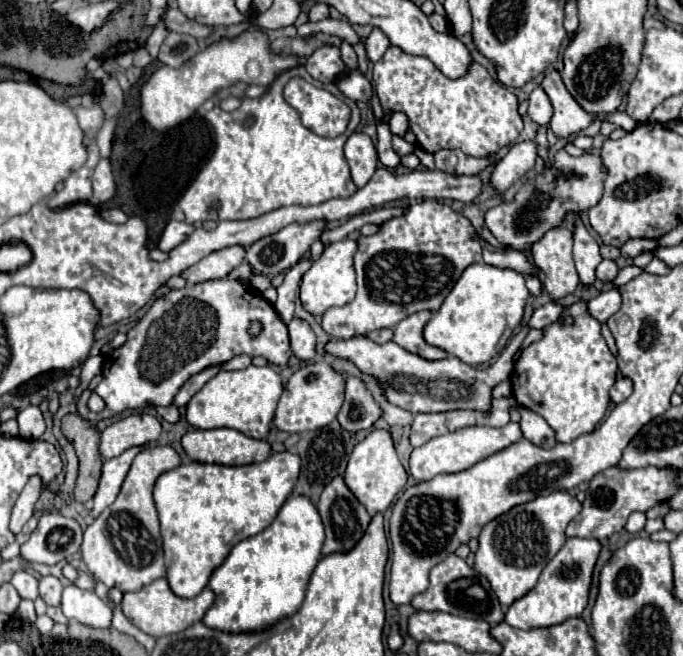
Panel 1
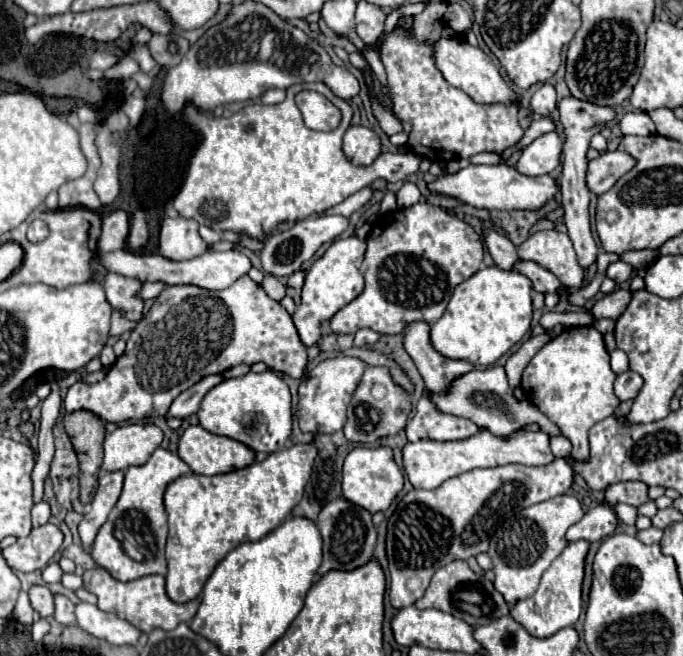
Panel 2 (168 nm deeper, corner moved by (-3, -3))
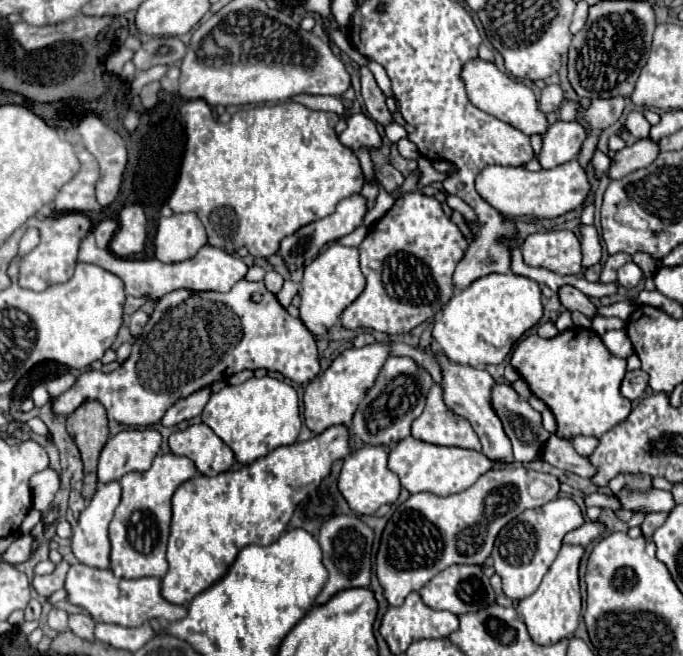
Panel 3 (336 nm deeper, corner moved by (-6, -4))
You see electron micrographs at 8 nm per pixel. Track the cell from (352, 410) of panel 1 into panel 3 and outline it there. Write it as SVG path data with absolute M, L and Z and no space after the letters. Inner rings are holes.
M389 356L373 388L365 394L353 416L353 424L349 428L351 436L371 446L387 446L391 442L407 438L411 434L411 422L423 412L425 396L431 384L431 376L421 370L411 358Z

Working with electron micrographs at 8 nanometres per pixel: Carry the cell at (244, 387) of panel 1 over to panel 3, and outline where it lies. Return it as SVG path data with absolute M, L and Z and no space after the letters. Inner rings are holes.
M273 376L249 378L239 386L221 388L211 394L201 418L235 452L241 464L251 464L279 446L293 444L301 430L297 392L293 386Z

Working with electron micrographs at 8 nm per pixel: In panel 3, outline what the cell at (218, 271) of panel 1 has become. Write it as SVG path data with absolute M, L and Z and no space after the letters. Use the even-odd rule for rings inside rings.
M87 234L81 240L79 262L97 264L97 266L113 272L115 276L119 276L123 280L127 294L137 296L137 298L147 296L151 300L159 300L163 294L179 290L179 288L187 288L187 290L195 290L195 292L203 292L203 290L229 292L233 288L233 284L237 284L247 274L247 264L241 258L223 252L221 248L203 246L197 252L195 258L189 258L189 260L177 262L177 264L163 264L163 262L159 262L155 258L153 260L127 260L127 258L119 258L111 250L97 248L95 240L93 240L93 234Z

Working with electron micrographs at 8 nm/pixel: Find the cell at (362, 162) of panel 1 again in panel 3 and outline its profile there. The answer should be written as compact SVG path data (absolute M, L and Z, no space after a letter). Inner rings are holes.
M353 114L347 120L345 132L339 136L341 144L357 152L359 148L381 148L381 136L377 132L377 126L371 118L365 114Z

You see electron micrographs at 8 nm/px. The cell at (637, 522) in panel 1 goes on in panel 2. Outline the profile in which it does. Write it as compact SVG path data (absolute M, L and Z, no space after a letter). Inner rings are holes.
M616 503L614 511L616 511L620 521L624 521L626 525L634 525L634 521L636 521L636 507L626 505L626 503Z

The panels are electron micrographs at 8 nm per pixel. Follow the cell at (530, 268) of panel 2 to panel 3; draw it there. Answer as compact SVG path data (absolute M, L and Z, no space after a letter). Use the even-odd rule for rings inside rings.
M565 284L565 286L561 286L555 294L559 296L559 302L561 302L567 310L579 310L579 312L583 312L587 318L593 318L595 312L597 312L597 308L589 302L589 298L587 298L583 292L579 292L575 286Z

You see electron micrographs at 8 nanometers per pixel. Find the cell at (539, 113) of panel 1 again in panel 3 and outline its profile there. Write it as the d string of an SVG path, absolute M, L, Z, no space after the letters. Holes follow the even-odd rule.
M549 84L543 88L541 92L541 98L539 98L539 110L543 114L549 114L549 112L555 112L559 108L563 100L563 90L559 84Z

